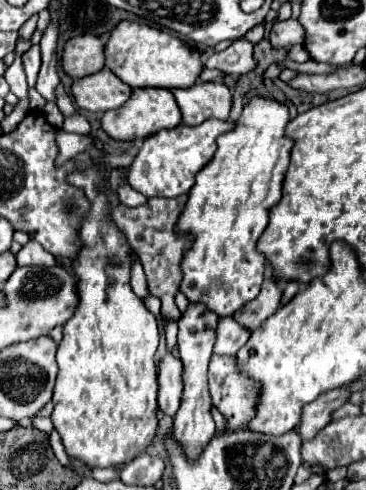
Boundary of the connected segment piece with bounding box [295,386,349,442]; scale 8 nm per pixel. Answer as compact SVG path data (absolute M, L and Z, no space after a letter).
M347 386L321 394L317 400L305 404L305 410L301 412L301 424L297 424L295 432L301 436L303 442L313 438L321 428L325 428L325 424L331 422L331 412L337 410L347 400L349 400Z

